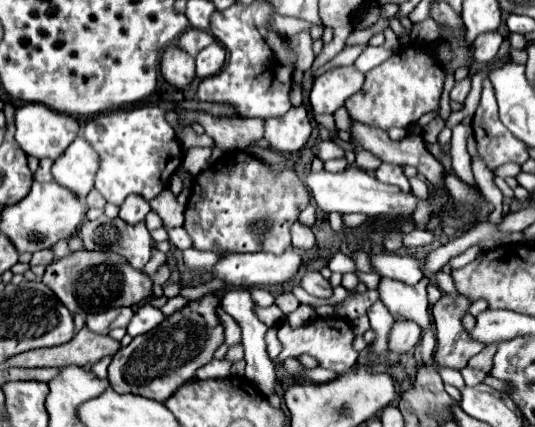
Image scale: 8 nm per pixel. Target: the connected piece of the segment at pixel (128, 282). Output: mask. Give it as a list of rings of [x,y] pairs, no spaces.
[[[72,252],[52,262],[46,268],[42,280],[72,314],[90,314],[118,306],[136,306],[152,296],[152,280],[144,272],[132,268],[116,252]]]

